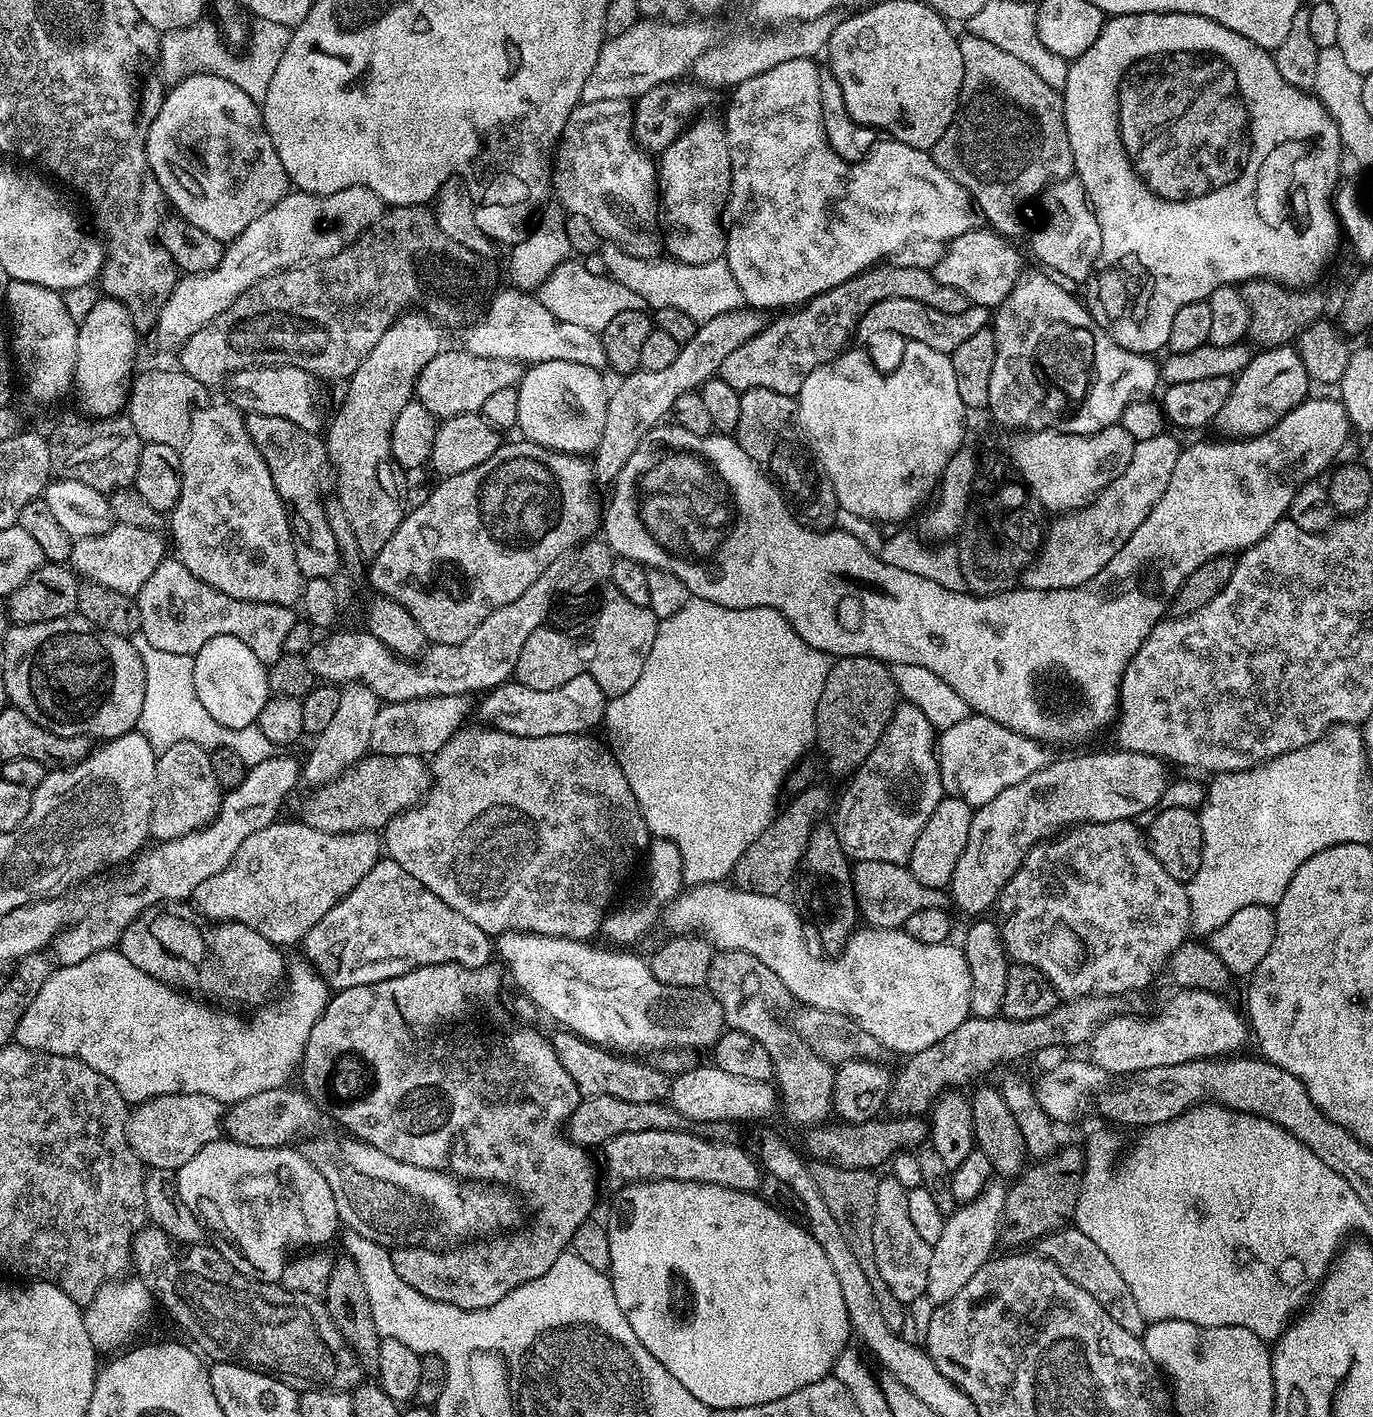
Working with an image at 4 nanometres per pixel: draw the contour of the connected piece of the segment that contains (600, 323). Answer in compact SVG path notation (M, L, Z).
M568 259L556 267L538 289L543 305L560 321L577 323L595 332L601 333L610 324L615 315L627 310L649 309L644 298L634 290L622 286L610 276L602 276L586 270L583 261Z

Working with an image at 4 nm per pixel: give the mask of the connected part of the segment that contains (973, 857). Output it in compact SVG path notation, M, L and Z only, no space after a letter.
M1111 751L1090 752L1069 760L1053 759L1038 774L1030 774L1018 786L1002 790L998 798L990 798L990 802L973 811L970 838L966 838L966 850L958 858L950 885L950 900L956 903L957 913L965 912L968 918L987 913L984 911L999 901L1000 893L1036 844L1043 844L1078 824L1135 821L1140 818L1136 816L1151 813L1159 805L1170 783L1169 765L1158 756Z

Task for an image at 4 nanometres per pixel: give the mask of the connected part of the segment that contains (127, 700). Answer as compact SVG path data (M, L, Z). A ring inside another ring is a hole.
M79 614L54 618L50 622L12 624L3 633L4 676L8 704L22 710L30 722L59 736L87 736L96 742L107 742L133 731L142 714L142 698L146 698L146 674L142 658L129 637L97 632Z

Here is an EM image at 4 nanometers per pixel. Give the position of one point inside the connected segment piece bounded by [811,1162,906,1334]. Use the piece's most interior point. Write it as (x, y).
(850, 1194)

